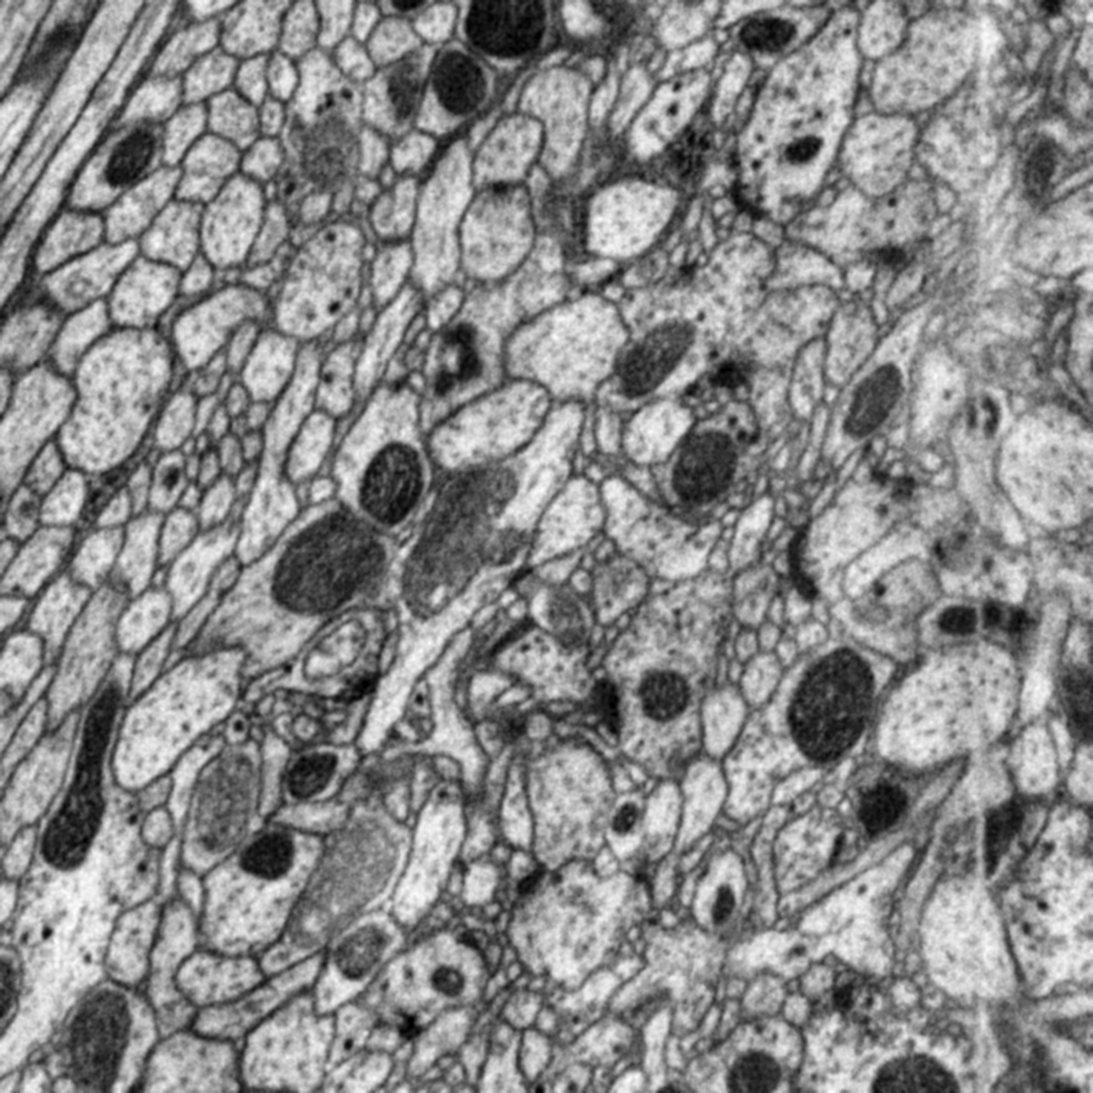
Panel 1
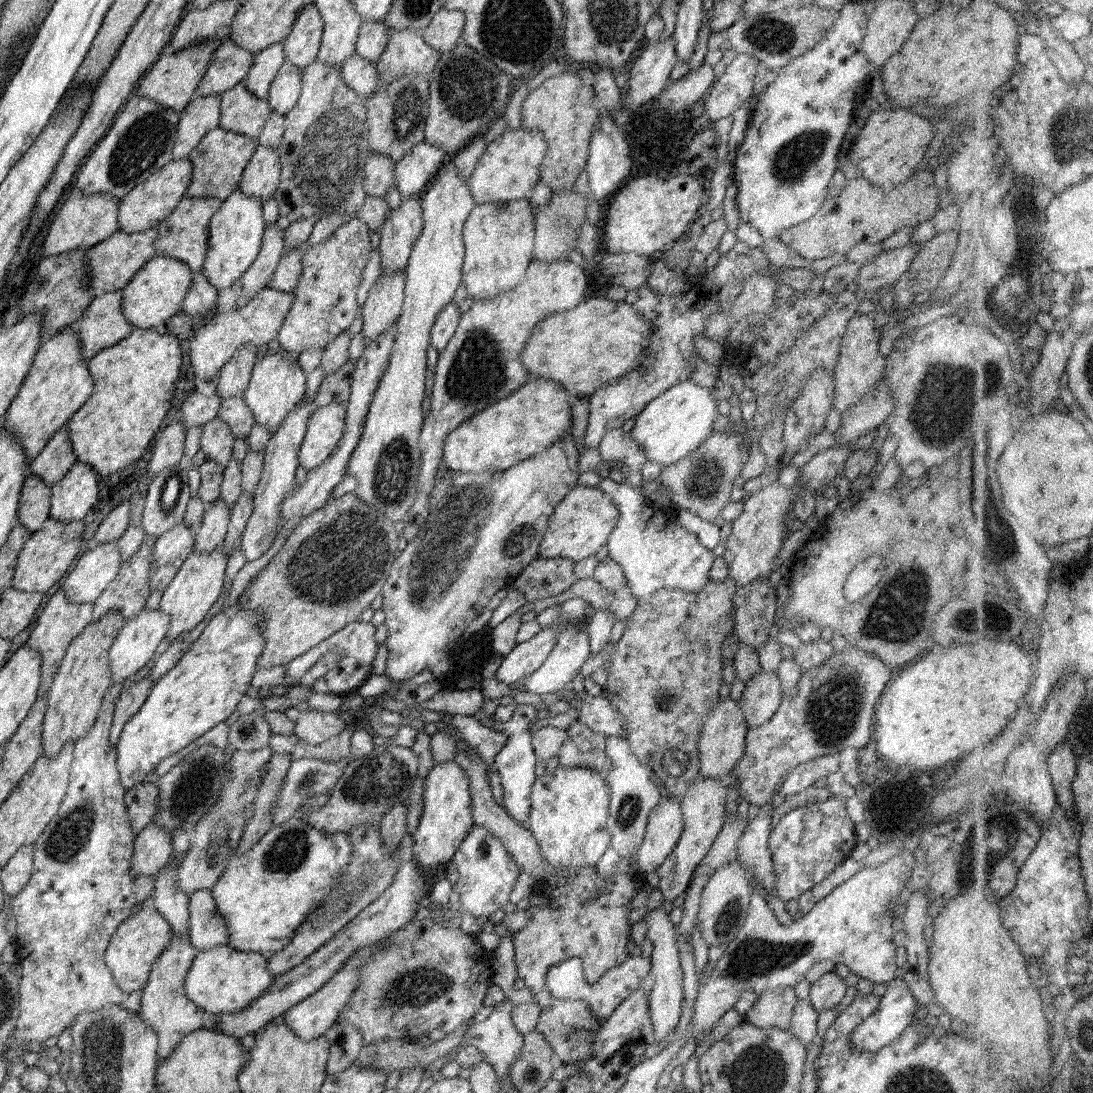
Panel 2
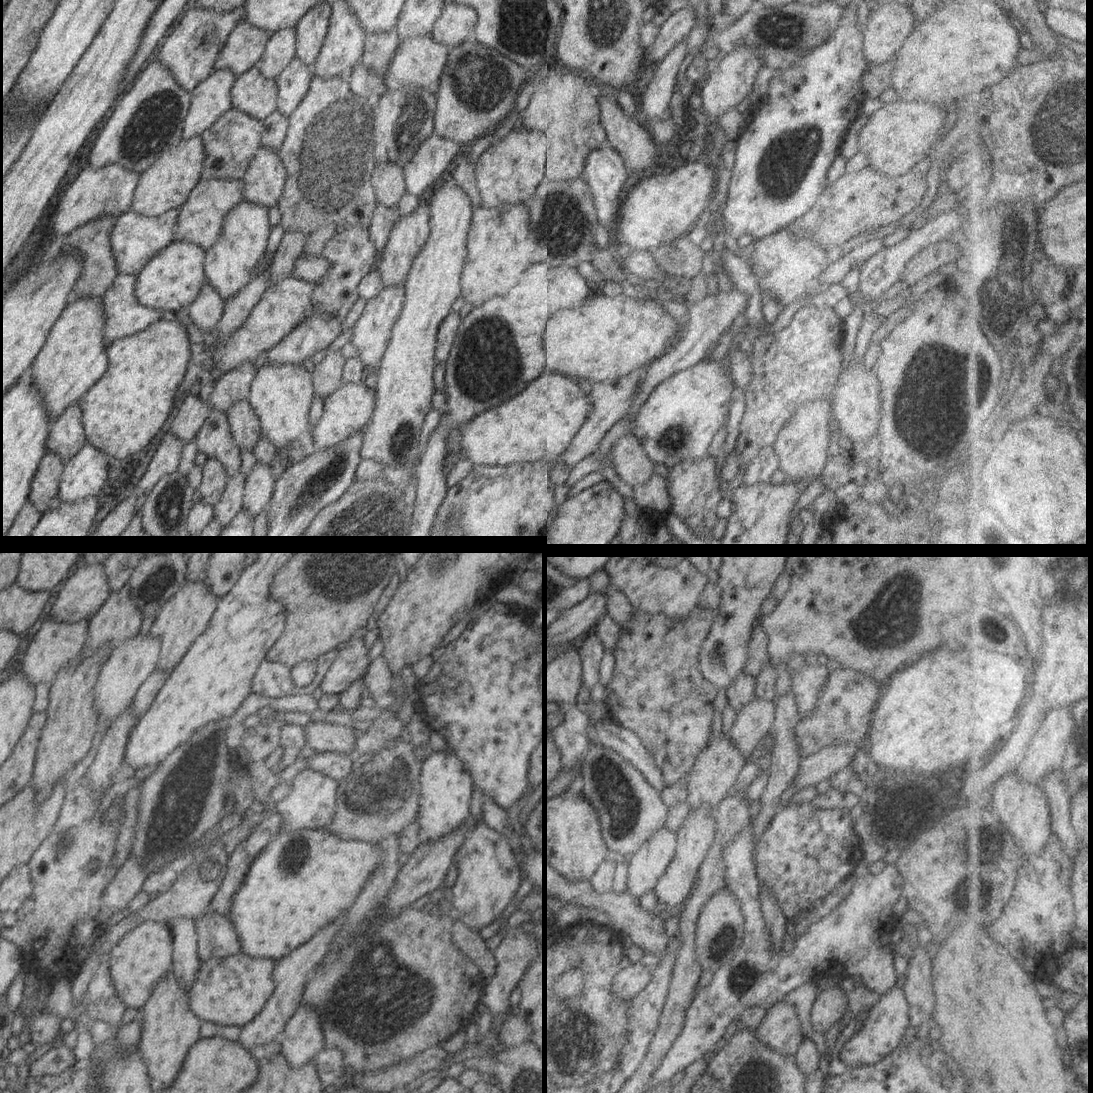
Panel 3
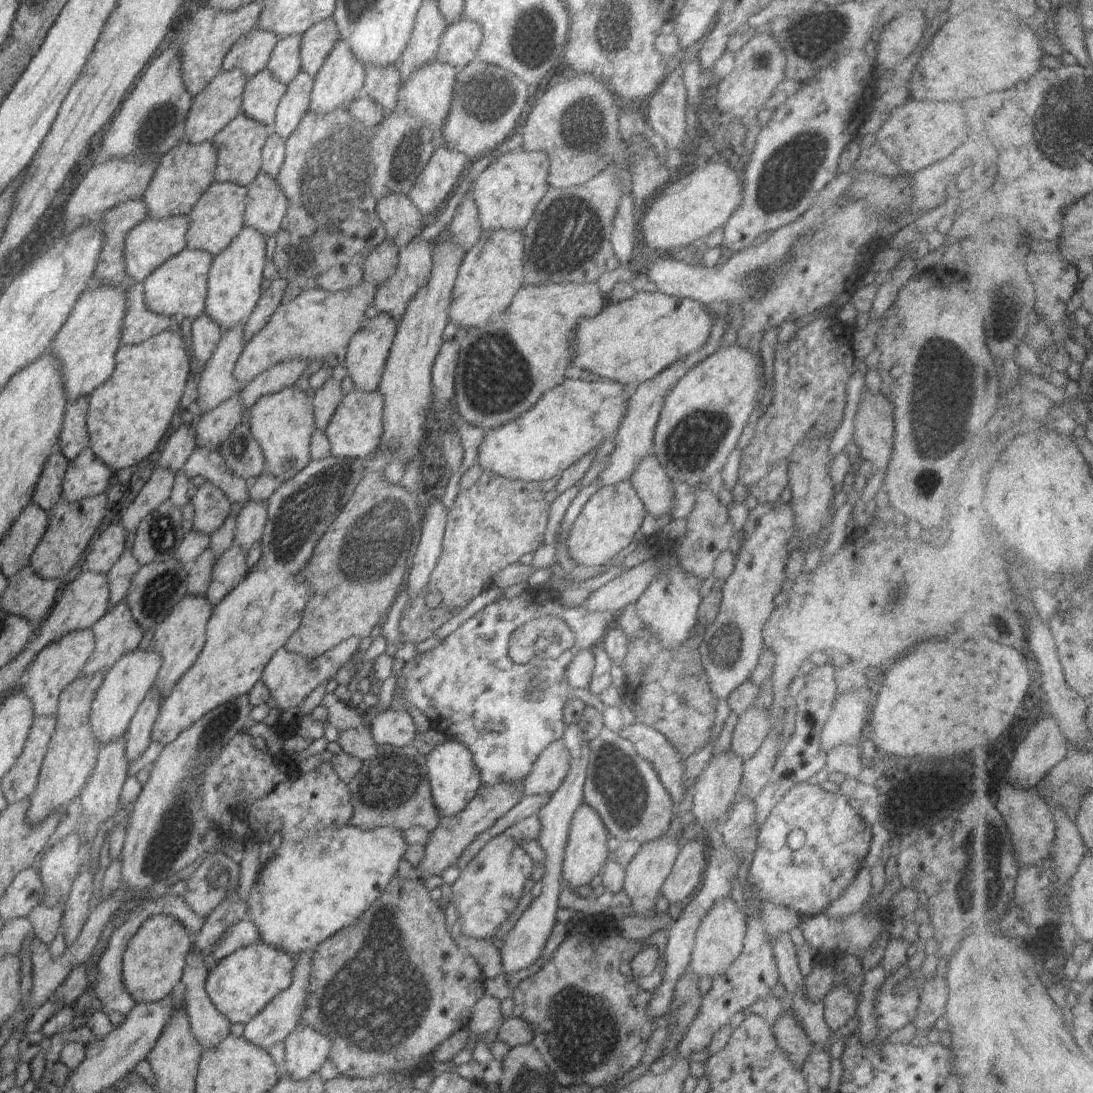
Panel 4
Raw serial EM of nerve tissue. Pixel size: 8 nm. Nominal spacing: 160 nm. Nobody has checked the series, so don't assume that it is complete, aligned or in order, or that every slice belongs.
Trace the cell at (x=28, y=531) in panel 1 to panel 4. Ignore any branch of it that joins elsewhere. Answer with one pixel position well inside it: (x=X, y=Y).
(x=49, y=491)

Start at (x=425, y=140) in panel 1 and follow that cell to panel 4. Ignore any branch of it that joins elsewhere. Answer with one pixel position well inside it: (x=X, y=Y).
(x=437, y=182)

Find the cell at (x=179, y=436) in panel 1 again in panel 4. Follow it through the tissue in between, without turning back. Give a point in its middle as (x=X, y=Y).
(x=160, y=486)

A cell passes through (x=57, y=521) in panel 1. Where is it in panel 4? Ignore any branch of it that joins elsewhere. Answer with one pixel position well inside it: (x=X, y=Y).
(x=88, y=476)

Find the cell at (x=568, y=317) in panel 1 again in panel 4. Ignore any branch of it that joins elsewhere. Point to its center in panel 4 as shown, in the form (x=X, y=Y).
(x=628, y=343)

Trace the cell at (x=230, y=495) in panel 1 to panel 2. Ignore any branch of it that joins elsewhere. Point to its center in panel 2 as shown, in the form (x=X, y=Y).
(x=214, y=528)

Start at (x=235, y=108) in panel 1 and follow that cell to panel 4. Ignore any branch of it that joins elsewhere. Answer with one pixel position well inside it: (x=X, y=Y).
(x=263, y=93)

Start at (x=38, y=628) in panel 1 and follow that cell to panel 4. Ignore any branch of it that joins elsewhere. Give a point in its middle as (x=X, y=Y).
(x=58, y=664)

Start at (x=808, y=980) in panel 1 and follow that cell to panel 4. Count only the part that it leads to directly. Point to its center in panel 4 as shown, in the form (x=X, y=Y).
(x=840, y=1005)

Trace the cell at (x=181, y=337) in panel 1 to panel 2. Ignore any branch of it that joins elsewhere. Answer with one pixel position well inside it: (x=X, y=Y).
(x=214, y=346)

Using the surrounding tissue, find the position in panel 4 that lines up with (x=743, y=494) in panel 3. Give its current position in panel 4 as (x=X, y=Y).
(x=750, y=497)

